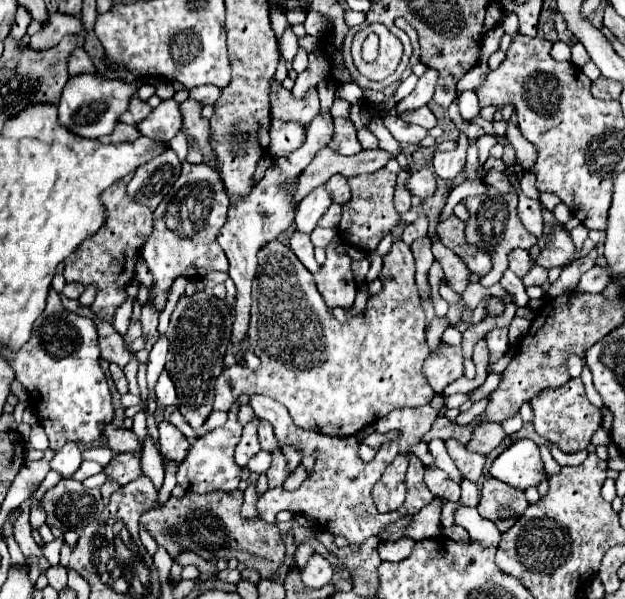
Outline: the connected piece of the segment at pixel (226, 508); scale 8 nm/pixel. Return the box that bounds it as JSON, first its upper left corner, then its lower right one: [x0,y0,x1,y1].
[139,489,285,579]

